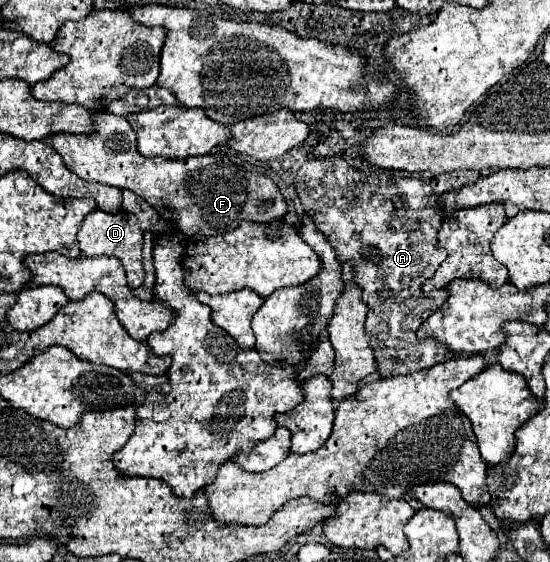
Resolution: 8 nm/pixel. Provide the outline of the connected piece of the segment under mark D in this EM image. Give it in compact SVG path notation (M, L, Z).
M92 211L78 231L78 245L84 257L96 257L96 255L112 255L118 257L126 269L128 287L136 289L144 281L144 269L142 269L142 229L130 213L106 213L106 211Z

